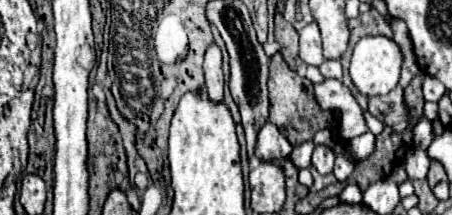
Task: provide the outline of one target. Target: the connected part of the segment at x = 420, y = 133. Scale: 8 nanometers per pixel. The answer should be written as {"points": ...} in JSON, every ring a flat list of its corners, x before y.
{"points":[[418,120,418,124,414,126,414,144,422,150,428,148,428,144,432,142,432,124,430,120]]}

